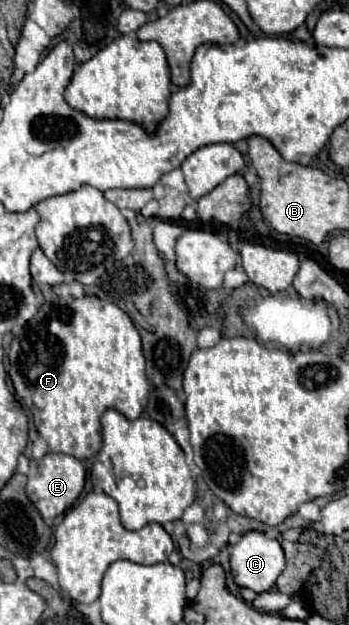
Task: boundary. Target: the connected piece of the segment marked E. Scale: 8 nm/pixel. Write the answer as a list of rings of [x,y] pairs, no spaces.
[[[47,452],[39,460],[31,460],[29,464],[29,492],[27,498],[35,504],[43,520],[51,526],[55,516],[63,515],[68,508],[73,506],[73,502],[79,498],[81,490],[85,486],[85,468],[83,464],[69,456],[69,454],[55,454]]]

